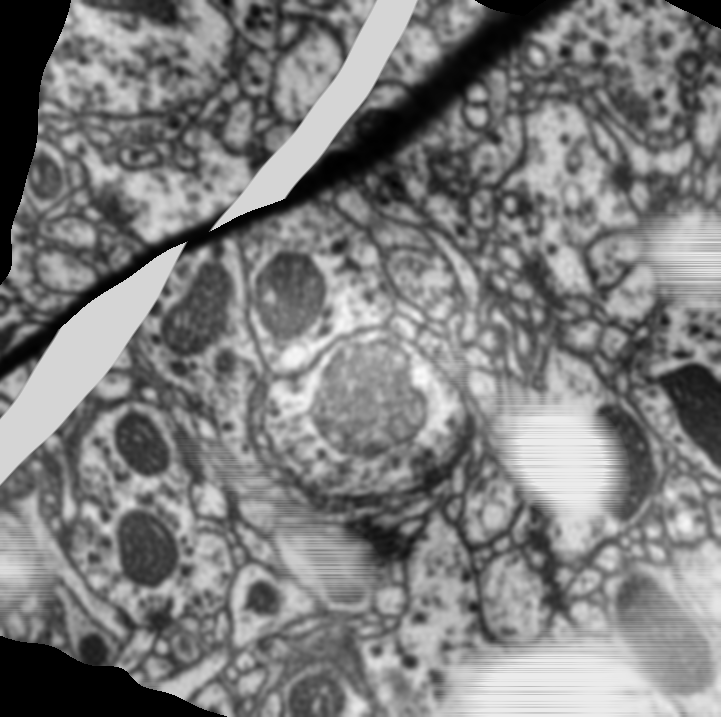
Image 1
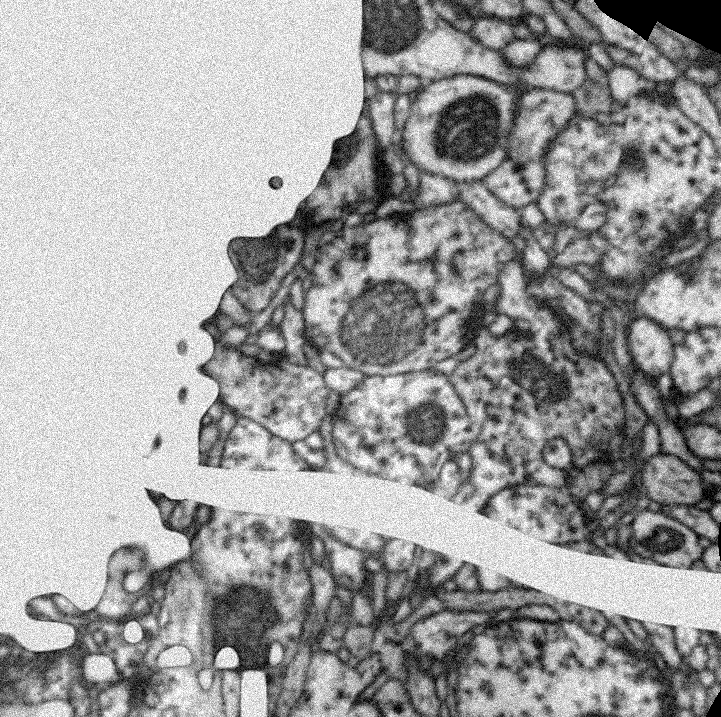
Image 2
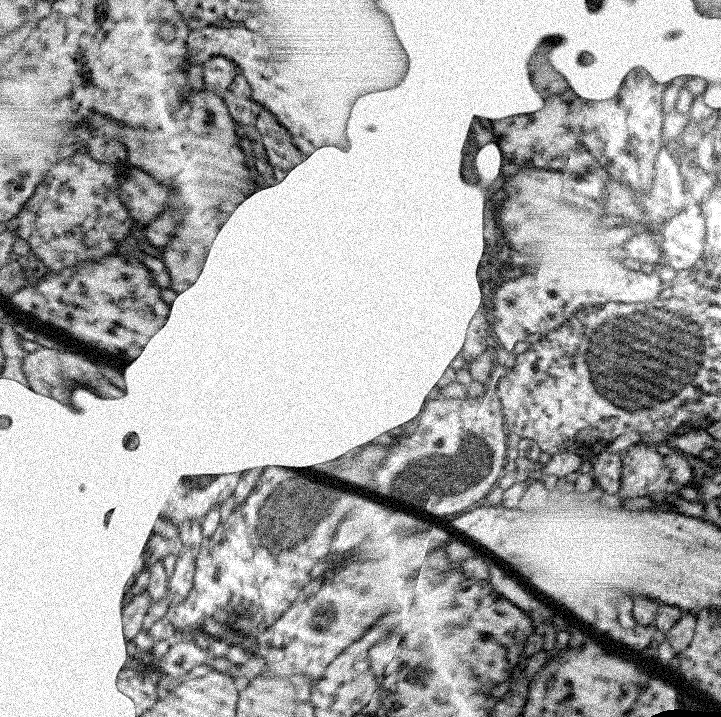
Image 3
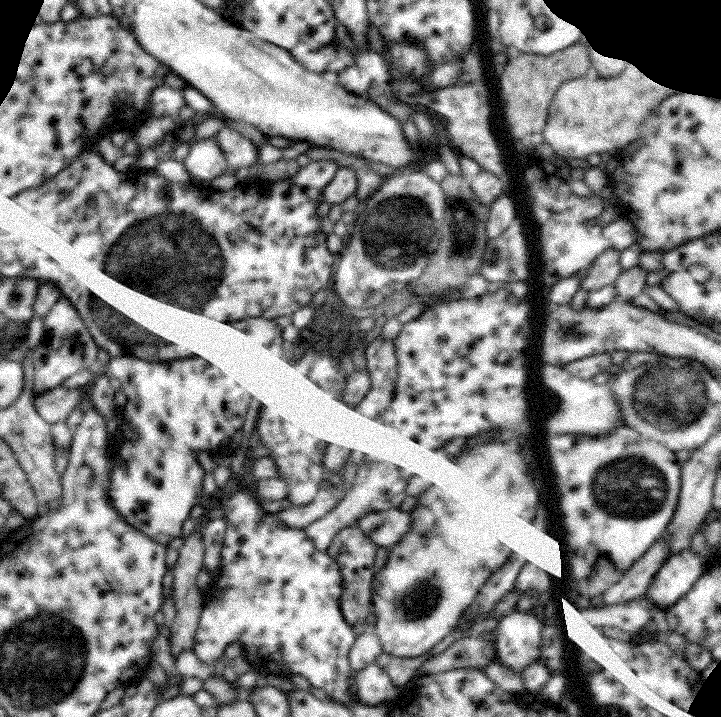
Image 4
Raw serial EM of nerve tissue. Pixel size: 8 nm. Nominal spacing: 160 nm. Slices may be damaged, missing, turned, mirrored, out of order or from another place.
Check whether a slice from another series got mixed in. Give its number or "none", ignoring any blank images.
none

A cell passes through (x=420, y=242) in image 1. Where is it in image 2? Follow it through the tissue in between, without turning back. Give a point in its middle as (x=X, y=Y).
(x=361, y=537)

